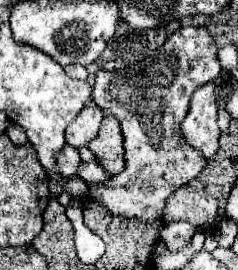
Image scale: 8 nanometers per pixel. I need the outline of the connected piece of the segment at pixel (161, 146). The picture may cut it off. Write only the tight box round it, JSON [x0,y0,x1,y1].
[89,27,219,251]

